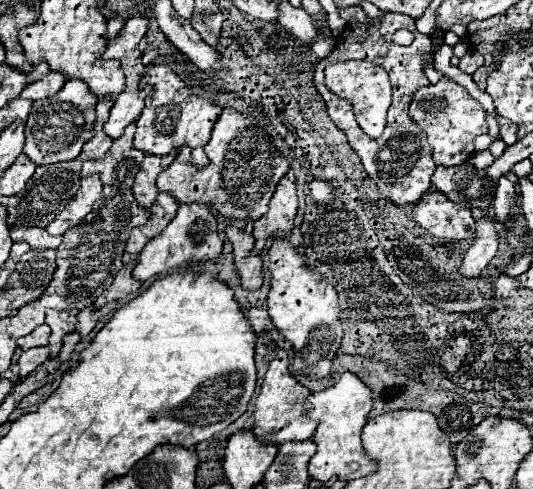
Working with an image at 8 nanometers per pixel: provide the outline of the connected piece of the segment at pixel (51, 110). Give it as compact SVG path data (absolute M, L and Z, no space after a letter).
M68 78L56 96L36 100L26 120L24 154L38 166L74 160L82 152L82 146L94 136L96 102L98 100L92 96L92 92L88 92L88 86L76 78Z

